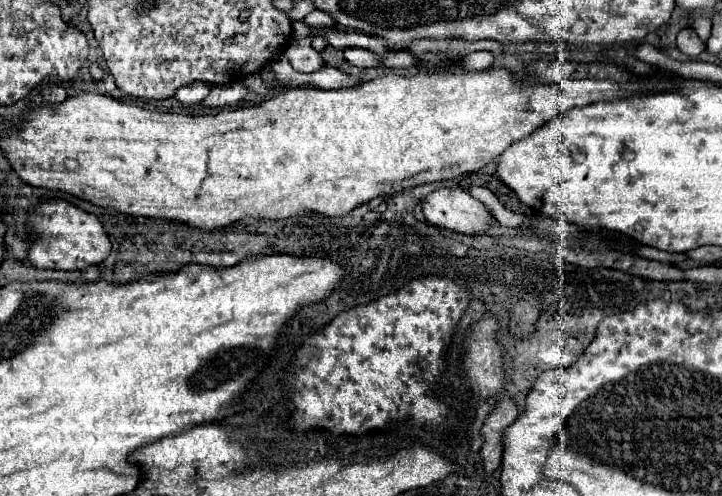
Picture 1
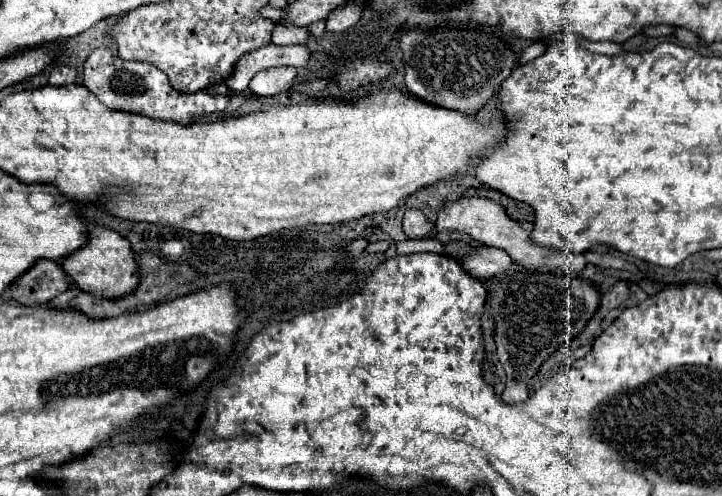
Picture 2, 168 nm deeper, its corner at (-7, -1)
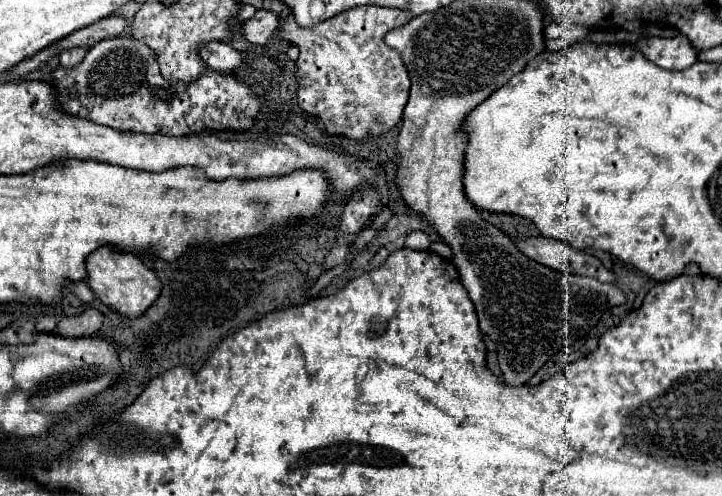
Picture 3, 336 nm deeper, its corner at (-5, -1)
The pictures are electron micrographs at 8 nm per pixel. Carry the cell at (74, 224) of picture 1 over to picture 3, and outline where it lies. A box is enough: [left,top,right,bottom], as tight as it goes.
[87,246,161,318]

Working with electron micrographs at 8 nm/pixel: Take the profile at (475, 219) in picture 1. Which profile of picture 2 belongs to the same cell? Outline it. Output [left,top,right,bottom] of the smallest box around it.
[435,198,587,272]

